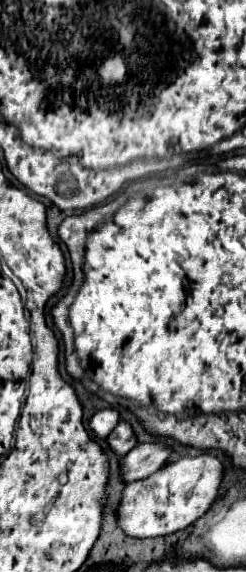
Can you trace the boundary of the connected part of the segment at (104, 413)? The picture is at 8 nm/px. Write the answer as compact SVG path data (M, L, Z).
M107 408L93 414L93 418L89 420L89 428L97 438L105 440L111 434L111 430L117 426L117 422L119 422L119 412L113 408Z

